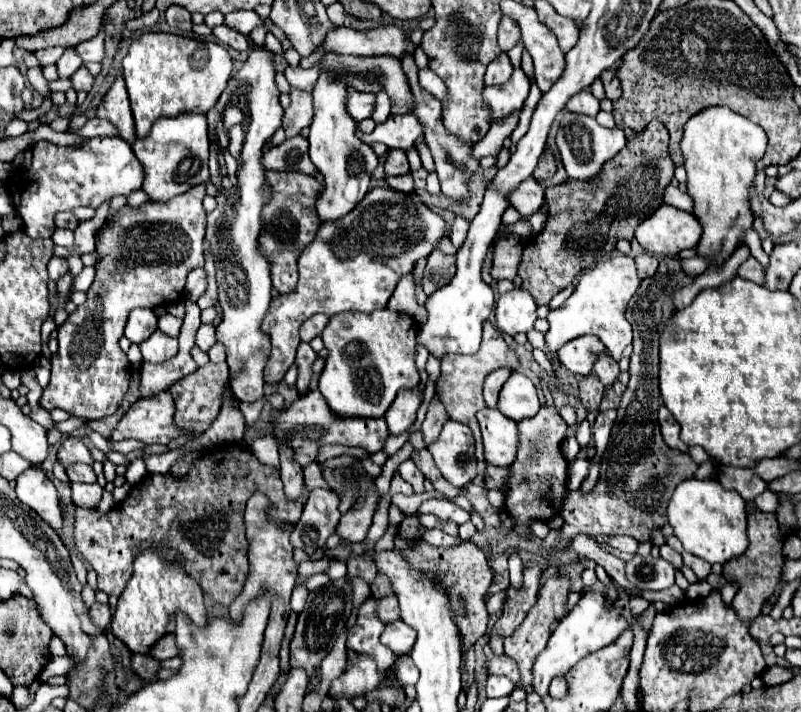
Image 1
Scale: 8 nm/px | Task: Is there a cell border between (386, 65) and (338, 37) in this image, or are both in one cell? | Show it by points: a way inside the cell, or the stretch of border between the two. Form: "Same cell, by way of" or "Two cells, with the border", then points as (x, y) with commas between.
Two cells, with the border (320, 64), (321, 61), (323, 61), (323, 57), (325, 57), (327, 53), (334, 53), (337, 55), (352, 55), (355, 57), (390, 55), (401, 59)

